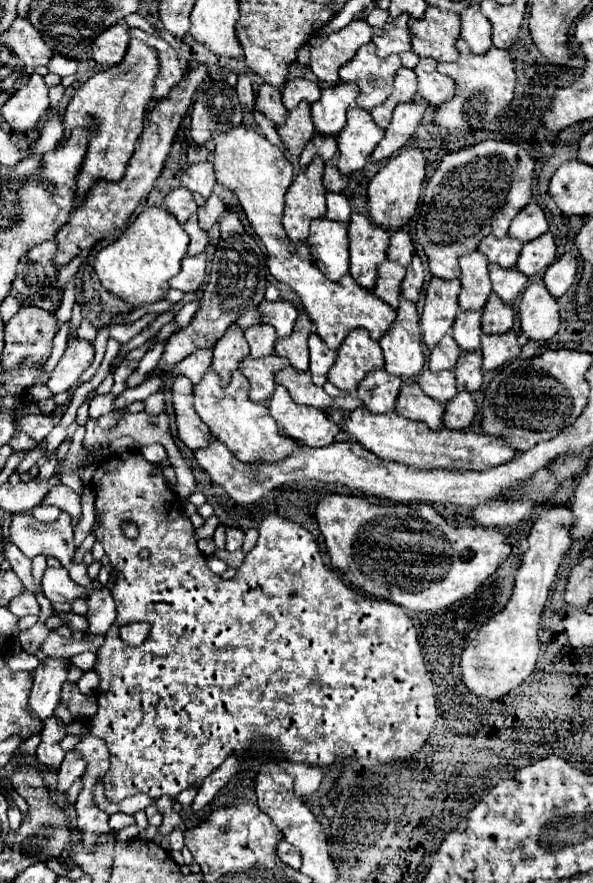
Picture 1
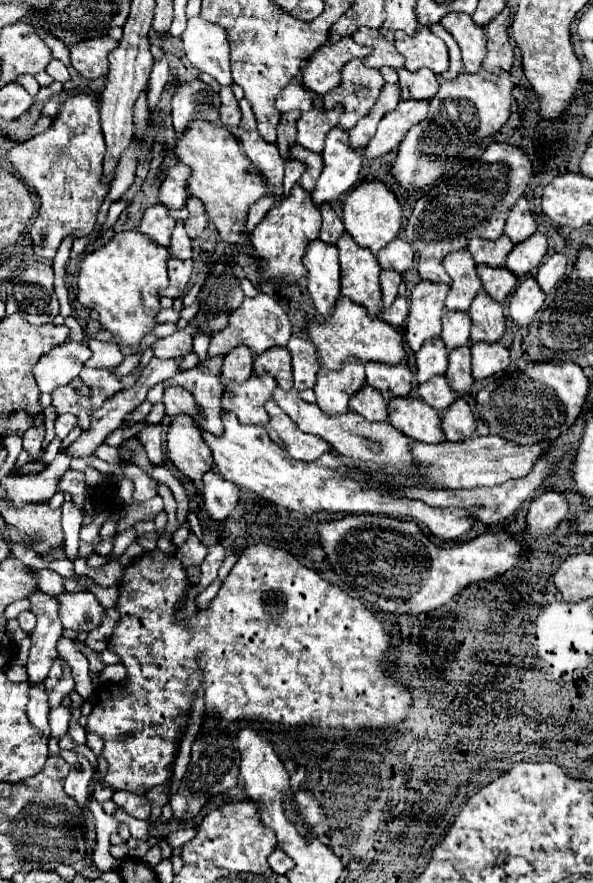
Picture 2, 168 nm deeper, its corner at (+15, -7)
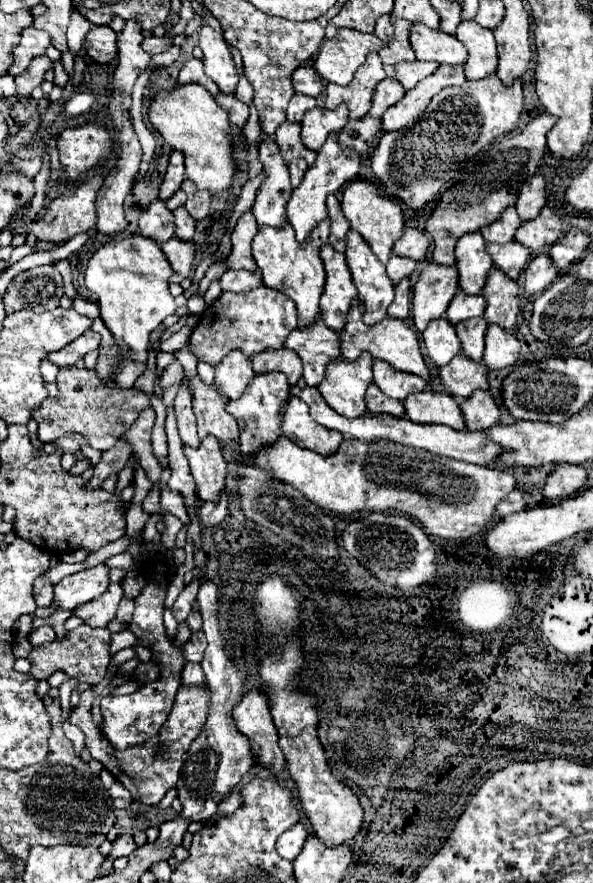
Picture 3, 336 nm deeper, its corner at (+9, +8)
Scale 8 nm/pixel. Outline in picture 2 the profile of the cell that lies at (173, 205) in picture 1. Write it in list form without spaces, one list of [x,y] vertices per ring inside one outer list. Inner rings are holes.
[[[157,203],[145,211],[141,225],[139,225],[139,231],[143,235],[147,235],[153,243],[167,247],[171,233],[173,233],[173,227],[175,227],[175,221],[167,215],[167,209],[161,203]]]

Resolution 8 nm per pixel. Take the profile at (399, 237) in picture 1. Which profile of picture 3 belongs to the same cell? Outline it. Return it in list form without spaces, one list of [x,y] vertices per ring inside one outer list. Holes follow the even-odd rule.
[[[405,228],[403,236],[393,246],[393,254],[405,256],[411,260],[421,260],[425,256],[427,248],[429,248],[429,240],[423,232],[419,232],[415,228]]]

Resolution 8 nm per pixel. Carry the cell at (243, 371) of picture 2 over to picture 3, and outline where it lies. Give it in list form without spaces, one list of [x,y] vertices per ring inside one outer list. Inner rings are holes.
[[[241,350],[229,352],[219,366],[215,366],[215,384],[223,390],[223,394],[231,400],[243,394],[247,382],[255,376],[251,358],[247,358]]]

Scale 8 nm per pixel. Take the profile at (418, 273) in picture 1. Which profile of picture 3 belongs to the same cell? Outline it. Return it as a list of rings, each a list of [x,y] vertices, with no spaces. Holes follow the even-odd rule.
[[[403,278],[397,286],[395,286],[395,300],[389,306],[389,314],[395,318],[407,318],[409,316],[409,292],[411,292],[411,282],[409,278]]]

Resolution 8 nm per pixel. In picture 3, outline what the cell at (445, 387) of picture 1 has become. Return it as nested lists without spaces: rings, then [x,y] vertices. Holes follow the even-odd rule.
[[[455,356],[449,364],[439,368],[439,380],[453,398],[467,398],[473,390],[487,390],[487,368],[483,362],[467,360],[467,356]]]

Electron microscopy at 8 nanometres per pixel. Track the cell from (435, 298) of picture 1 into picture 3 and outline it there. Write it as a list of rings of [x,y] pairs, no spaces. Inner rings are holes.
[[[429,264],[415,282],[413,288],[413,322],[419,332],[427,328],[431,320],[441,318],[447,312],[451,298],[457,292],[457,268]]]

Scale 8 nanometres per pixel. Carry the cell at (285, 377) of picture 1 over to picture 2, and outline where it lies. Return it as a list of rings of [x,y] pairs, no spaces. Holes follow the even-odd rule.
[[[277,387],[275,401],[297,423],[297,427],[303,433],[313,433],[313,435],[325,439],[333,449],[337,449],[337,453],[341,453],[345,457],[375,463],[381,467],[391,467],[393,471],[399,471],[399,473],[405,471],[405,463],[413,463],[413,455],[409,455],[409,437],[401,435],[401,431],[397,431],[389,421],[371,423],[353,411],[339,415],[339,417],[329,417],[317,405],[311,405],[311,403],[305,403],[303,399],[299,399],[297,389],[283,391]],[[369,443],[377,443],[377,451],[373,451],[373,447],[369,447]]]

